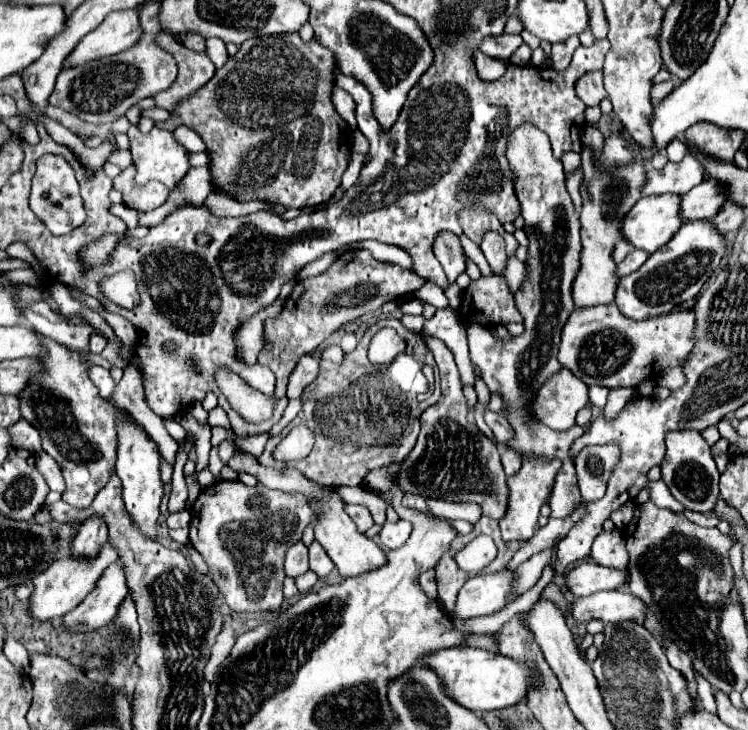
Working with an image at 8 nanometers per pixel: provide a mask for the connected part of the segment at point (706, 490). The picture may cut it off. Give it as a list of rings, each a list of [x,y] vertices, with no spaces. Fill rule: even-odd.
[[[669,430],[665,434],[667,454],[661,462],[663,482],[669,486],[671,494],[689,510],[709,514],[719,500],[719,470],[711,456],[709,444],[699,432],[693,430]]]

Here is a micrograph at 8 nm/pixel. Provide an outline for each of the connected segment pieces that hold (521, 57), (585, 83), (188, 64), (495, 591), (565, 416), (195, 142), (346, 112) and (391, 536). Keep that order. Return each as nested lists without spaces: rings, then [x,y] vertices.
[[[523,43],[511,56],[510,62],[518,66],[526,65],[531,59],[532,52],[531,48]]]
[[[601,70],[597,72],[589,72],[585,76],[581,76],[581,80],[577,80],[575,84],[577,96],[587,104],[587,106],[597,106],[603,98],[607,98],[607,92],[603,88],[603,76]]]
[[[165,32],[157,36],[157,44],[163,46],[167,52],[173,52],[179,66],[179,76],[169,90],[155,94],[153,100],[159,108],[165,108],[167,112],[175,112],[181,100],[193,96],[199,88],[203,88],[209,82],[209,78],[213,78],[215,66],[209,60],[207,52],[193,52],[183,44],[179,44],[173,36],[167,36]]]
[[[501,570],[495,574],[477,574],[459,590],[455,610],[449,614],[449,618],[465,620],[499,612],[507,606],[511,582],[513,572],[509,570]]]
[[[561,368],[557,376],[549,378],[533,400],[533,418],[553,430],[567,430],[575,424],[577,412],[587,406],[587,386],[573,376],[567,368]]]
[[[175,128],[171,132],[175,136],[175,140],[187,150],[187,152],[205,152],[205,144],[203,140],[189,128]]]
[[[333,86],[333,96],[331,96],[331,100],[333,100],[333,106],[335,106],[337,114],[339,114],[345,122],[349,122],[351,130],[357,130],[357,122],[355,122],[355,102],[353,102],[351,94],[345,92],[345,90],[341,90],[341,88],[337,88],[337,86]]]
[[[399,520],[399,522],[395,522],[395,524],[385,522],[379,538],[381,538],[381,542],[383,542],[385,548],[395,550],[395,548],[399,548],[399,546],[405,544],[405,540],[407,540],[409,534],[411,534],[411,530],[413,530],[413,526],[411,526],[411,522],[407,522],[407,520]]]

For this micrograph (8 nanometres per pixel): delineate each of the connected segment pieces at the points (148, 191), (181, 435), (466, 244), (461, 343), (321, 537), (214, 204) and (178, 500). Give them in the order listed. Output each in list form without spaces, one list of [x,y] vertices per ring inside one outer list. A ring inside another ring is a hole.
[[[135,166],[125,168],[117,178],[113,178],[113,188],[117,188],[123,194],[123,204],[129,208],[135,208],[139,212],[151,212],[159,208],[167,196],[170,189],[159,181],[149,181],[149,184],[137,188],[133,184],[135,176]]]
[[[175,418],[171,420],[164,420],[164,425],[169,434],[178,442],[186,438],[186,431],[184,428],[177,422]]]
[[[465,234],[460,236],[460,242],[465,254],[479,267],[482,275],[493,274],[485,256],[479,246],[470,240]]]
[[[453,308],[437,310],[437,314],[431,320],[425,320],[423,332],[443,340],[449,346],[449,350],[455,354],[455,362],[461,372],[463,384],[475,384],[475,372],[473,372],[473,364],[469,360],[469,350],[467,350],[465,324],[459,320],[459,316],[453,312]]]
[[[237,452],[227,462],[227,466],[233,468],[233,470],[237,470],[237,472],[245,470],[245,472],[257,476],[259,482],[265,484],[265,486],[269,486],[269,488],[287,490],[287,492],[299,492],[299,494],[307,496],[309,506],[313,510],[317,510],[317,514],[315,514],[315,540],[323,546],[323,550],[327,552],[327,556],[335,562],[335,566],[337,566],[337,570],[339,570],[341,576],[351,578],[351,576],[359,576],[363,572],[369,572],[369,570],[375,570],[375,568],[383,566],[383,562],[385,562],[383,550],[373,540],[369,540],[365,534],[357,532],[357,526],[353,524],[353,520],[345,512],[345,502],[339,496],[337,488],[327,488],[323,484],[317,484],[315,480],[305,478],[295,468],[281,468],[281,470],[277,470],[277,468],[265,468],[251,454],[243,456],[241,452]]]
[[[211,192],[205,198],[203,204],[209,208],[209,212],[215,212],[215,216],[233,216],[233,218],[237,218],[237,216],[247,216],[247,214],[253,214],[253,212],[259,212],[259,210],[269,210],[269,212],[275,214],[273,204],[267,204],[267,202],[245,202],[245,204],[241,204],[241,202],[229,198],[221,192],[219,194]]]
[[[187,442],[187,444],[185,444],[185,452],[183,452],[183,454],[179,454],[179,456],[177,456],[177,460],[175,460],[174,471],[171,480],[172,491],[170,493],[168,502],[169,513],[176,513],[185,509],[188,499],[188,488],[184,478],[183,468],[185,462],[187,462],[189,448],[191,448],[191,444]]]

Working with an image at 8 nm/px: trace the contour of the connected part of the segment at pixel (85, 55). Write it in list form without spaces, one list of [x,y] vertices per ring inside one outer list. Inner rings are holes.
[[[137,8],[111,12],[97,30],[91,30],[67,56],[63,68],[73,68],[77,64],[87,64],[87,60],[99,60],[103,56],[113,56],[129,50],[137,44],[141,36]]]

